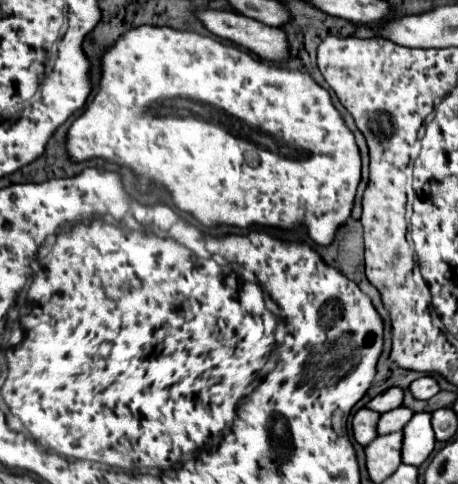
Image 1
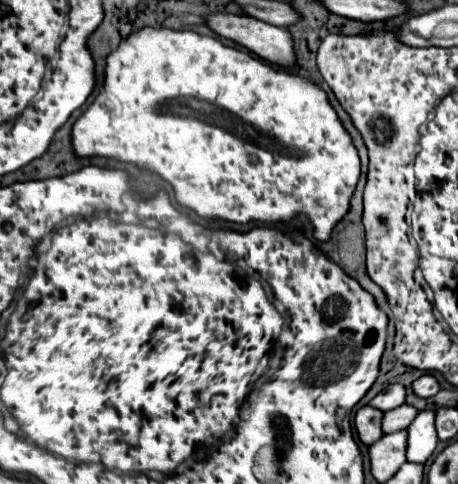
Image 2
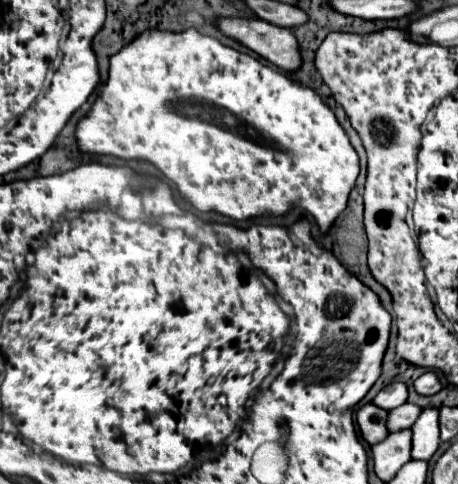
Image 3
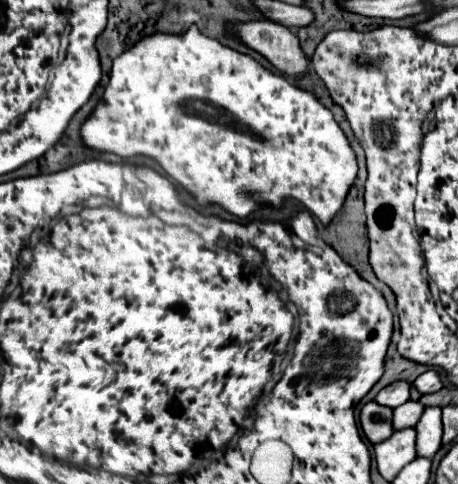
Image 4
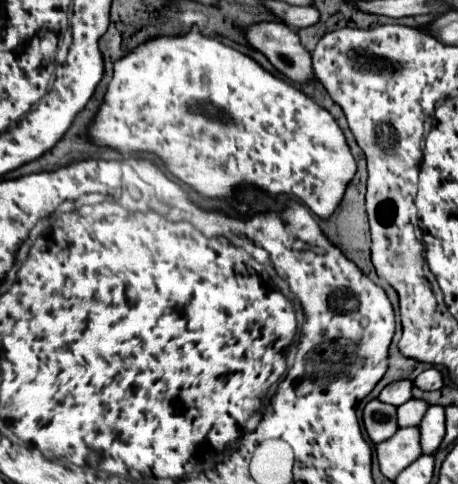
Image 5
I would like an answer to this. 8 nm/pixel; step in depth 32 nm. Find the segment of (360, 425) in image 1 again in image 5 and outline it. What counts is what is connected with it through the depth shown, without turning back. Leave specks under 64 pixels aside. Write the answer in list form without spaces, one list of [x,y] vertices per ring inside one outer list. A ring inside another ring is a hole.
[[[372,400],[364,406],[362,422],[364,422],[364,428],[370,440],[374,440],[374,444],[384,442],[398,430],[396,428],[396,406],[380,404],[380,400]]]

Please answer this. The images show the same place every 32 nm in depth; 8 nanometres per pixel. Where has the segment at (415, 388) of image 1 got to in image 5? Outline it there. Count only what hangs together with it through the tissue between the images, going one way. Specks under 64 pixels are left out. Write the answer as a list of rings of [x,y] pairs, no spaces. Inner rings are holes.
[[[436,368],[424,370],[424,372],[414,380],[414,384],[416,384],[420,390],[440,390],[440,388],[442,388],[442,374],[440,374]]]

